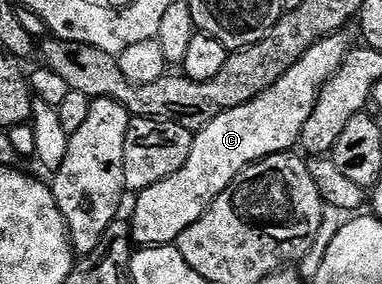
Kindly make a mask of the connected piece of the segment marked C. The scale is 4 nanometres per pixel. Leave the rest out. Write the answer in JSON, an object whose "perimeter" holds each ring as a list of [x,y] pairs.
{"perimeter":[[[336,33],[323,37],[318,43],[311,45],[311,49],[307,49],[307,53],[303,53],[303,57],[299,57],[299,61],[295,61],[295,65],[291,65],[291,69],[287,69],[287,73],[283,73],[283,77],[279,77],[279,81],[275,81],[263,93],[243,105],[219,112],[206,127],[196,132],[185,164],[166,179],[151,184],[146,191],[136,196],[137,204],[133,207],[133,219],[131,218],[132,242],[137,245],[176,244],[177,236],[181,235],[183,229],[199,219],[206,207],[213,204],[213,199],[219,197],[219,193],[223,193],[227,185],[231,185],[234,177],[248,163],[280,151],[292,152],[298,146],[301,130],[313,112],[313,105],[322,84],[341,67],[341,62],[351,50],[351,44],[343,36],[344,34]]]}

